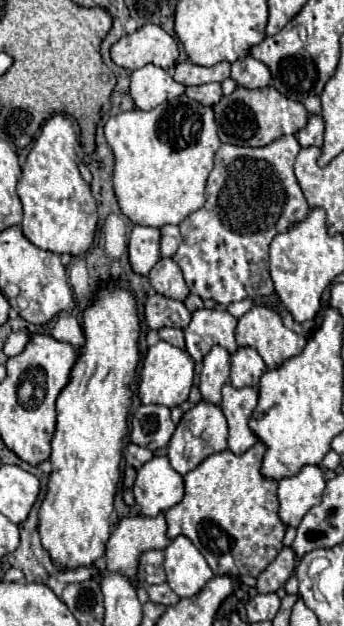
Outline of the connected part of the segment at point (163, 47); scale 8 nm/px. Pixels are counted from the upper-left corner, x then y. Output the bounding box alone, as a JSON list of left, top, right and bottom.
[110,23,178,71]

